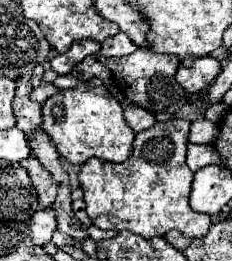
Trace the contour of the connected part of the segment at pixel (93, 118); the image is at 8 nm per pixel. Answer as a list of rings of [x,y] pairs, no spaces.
[[[89,79],[75,89],[63,89],[43,103],[43,131],[55,143],[57,153],[73,165],[91,157],[123,163],[133,149],[135,131],[125,123],[121,103],[107,91],[101,79]]]

